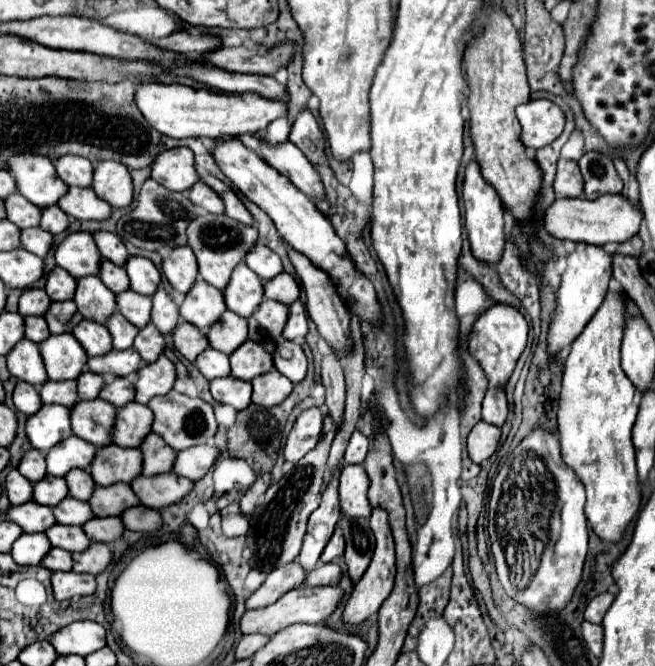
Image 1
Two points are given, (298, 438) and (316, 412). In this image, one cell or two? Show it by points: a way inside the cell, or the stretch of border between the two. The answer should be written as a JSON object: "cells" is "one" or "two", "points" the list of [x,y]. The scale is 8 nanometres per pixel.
{"cells":"one","points":[[301,427]]}

